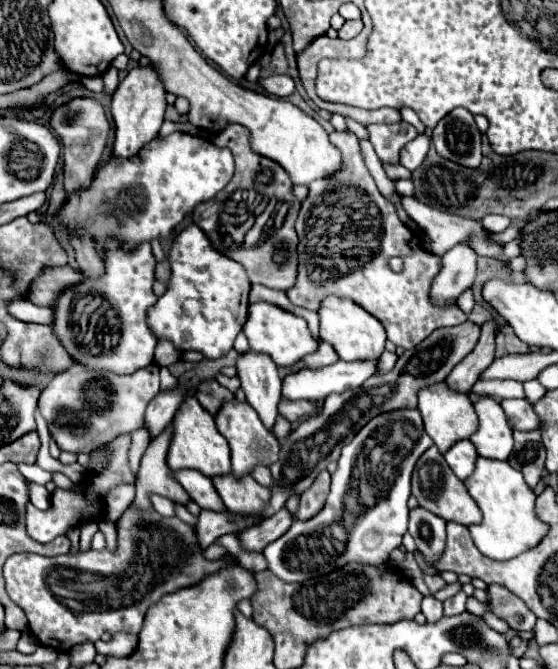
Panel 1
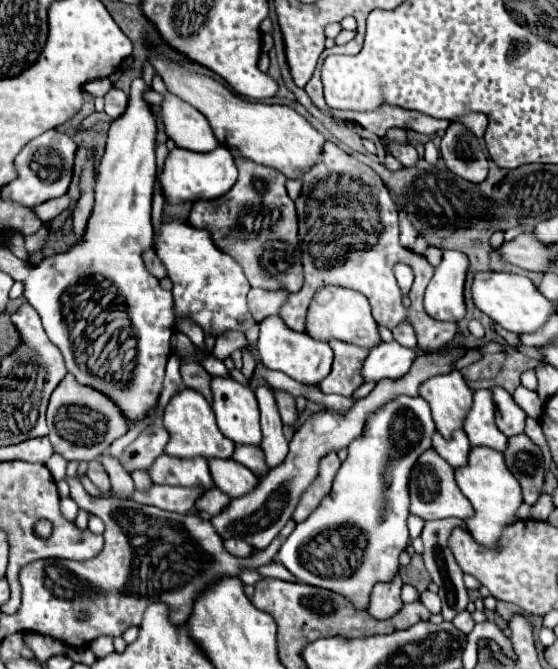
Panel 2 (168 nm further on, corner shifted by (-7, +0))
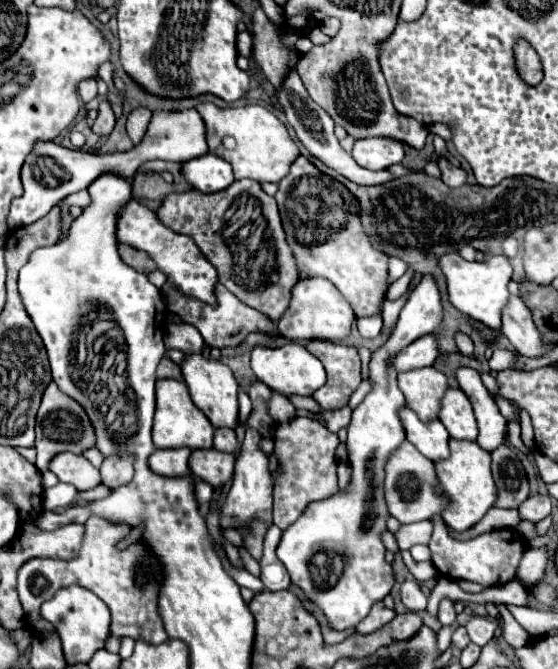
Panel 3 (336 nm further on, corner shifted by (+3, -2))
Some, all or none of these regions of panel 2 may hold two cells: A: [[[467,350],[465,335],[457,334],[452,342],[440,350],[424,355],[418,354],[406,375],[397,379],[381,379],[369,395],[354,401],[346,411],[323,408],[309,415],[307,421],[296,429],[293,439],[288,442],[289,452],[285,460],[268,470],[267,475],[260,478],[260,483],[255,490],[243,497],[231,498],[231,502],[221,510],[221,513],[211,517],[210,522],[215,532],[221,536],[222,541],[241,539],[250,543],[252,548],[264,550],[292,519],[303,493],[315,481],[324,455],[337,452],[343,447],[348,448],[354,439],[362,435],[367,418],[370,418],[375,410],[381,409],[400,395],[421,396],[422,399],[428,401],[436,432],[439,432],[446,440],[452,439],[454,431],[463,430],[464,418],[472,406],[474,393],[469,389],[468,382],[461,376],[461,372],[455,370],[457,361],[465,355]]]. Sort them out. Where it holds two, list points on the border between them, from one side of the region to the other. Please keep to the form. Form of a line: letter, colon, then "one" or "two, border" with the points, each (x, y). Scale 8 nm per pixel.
A: two, border (455, 370), (427, 378), (418, 387), (419, 395)

